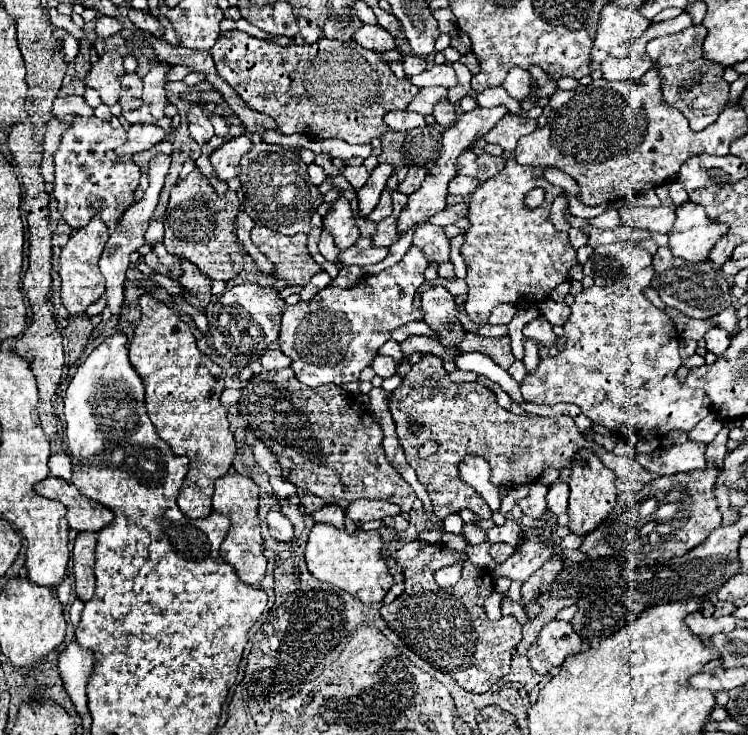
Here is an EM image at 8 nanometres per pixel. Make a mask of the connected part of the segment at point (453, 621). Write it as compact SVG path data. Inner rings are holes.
M412 540L404 544L396 552L396 562L404 570L404 592L390 604L384 604L380 608L380 616L388 622L392 630L398 630L400 640L404 640L404 646L410 648L410 642L418 650L416 658L424 658L430 666L436 670L444 670L446 674L452 674L452 678L468 692L482 690L486 692L492 684L496 684L504 674L510 672L510 658L518 642L522 640L522 624L514 616L503 616L498 622L490 622L484 614L484 600L492 594L492 574L480 566L474 566L466 560L466 554L458 554L444 544L426 544L420 540ZM454 562L462 562L462 578L452 588L440 588L434 580L434 570L450 566Z

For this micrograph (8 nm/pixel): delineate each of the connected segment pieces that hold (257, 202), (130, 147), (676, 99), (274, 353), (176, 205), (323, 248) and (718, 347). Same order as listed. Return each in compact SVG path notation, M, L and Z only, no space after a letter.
M258 142L240 160L238 180L242 182L244 210L256 224L268 226L286 236L294 236L298 232L308 234L310 218L316 212L316 206L322 204L322 194L318 186L310 182L306 164L298 152L278 144Z
M132 124L132 128L128 130L128 140L126 144L122 144L116 154L136 154L136 152L144 152L150 150L156 142L160 142L166 136L166 132L160 126L152 126L152 124Z
M690 26L674 36L662 36L646 44L646 56L652 64L658 66L662 78L662 98L668 106L680 110L690 122L692 130L704 130L712 122L716 122L718 114L724 110L728 102L730 84L722 78L724 66L716 66L716 62L708 62L702 54L702 44L706 38L706 28Z
M266 350L260 356L260 362L264 370L280 370L280 368L290 366L290 358L282 350Z
M200 170L190 172L186 180L178 180L170 194L170 204L164 216L166 250L180 260L196 264L198 270L212 280L232 280L244 264L244 250L238 244L234 228L238 204L240 200L236 192L228 190L226 196L218 196Z
M324 230L322 232L322 236L320 236L320 254L328 260L328 262L332 262L332 264L338 264L338 258L340 258L340 250L336 248L336 244L334 244L334 238Z
M718 326L710 328L710 330L706 332L704 340L706 340L706 348L708 348L712 354L716 354L716 356L720 356L720 354L728 348L728 344L730 344L730 336L728 336L722 328L718 328Z

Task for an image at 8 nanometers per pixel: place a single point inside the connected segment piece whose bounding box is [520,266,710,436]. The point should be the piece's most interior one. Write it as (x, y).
(619, 364)

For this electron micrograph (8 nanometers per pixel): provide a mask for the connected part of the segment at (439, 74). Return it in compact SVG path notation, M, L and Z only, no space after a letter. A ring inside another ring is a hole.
M434 64L432 68L424 70L424 72L418 74L418 76L412 76L410 80L412 80L412 84L416 84L416 86L420 86L420 88L426 88L426 86L452 88L452 86L458 84L452 66L446 66L446 64L440 64L440 66Z

